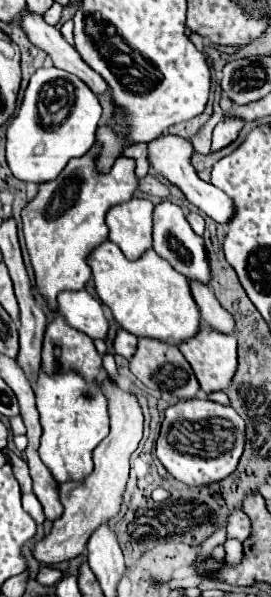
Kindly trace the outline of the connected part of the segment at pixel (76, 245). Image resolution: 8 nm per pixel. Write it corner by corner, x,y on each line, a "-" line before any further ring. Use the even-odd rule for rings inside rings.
94,143
86,157
70,161
54,181
38,185
36,197
22,209
24,237
36,273
36,285
48,299
52,311
56,309
58,293
82,289
88,283
92,275
88,257
92,249
108,239
108,227
104,223
108,209
130,201
138,187
134,159
118,157
108,173
100,173
96,165
100,153
100,143

